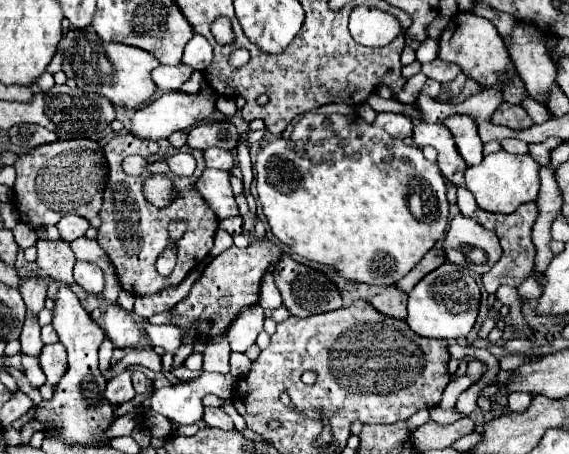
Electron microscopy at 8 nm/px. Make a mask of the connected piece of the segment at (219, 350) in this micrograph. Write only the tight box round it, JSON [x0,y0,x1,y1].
[203,333,229,373]

